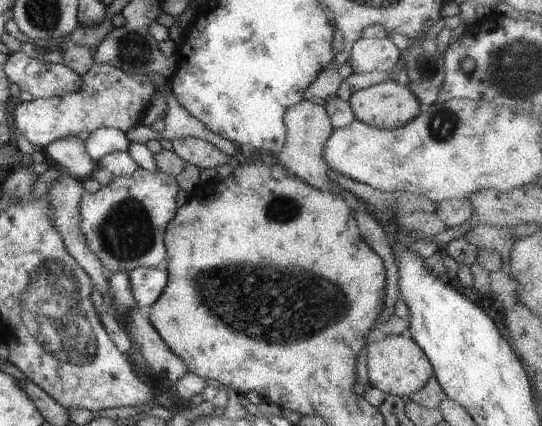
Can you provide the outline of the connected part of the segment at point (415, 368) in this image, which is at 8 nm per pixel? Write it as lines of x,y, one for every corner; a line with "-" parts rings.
402,334
383,337
369,343
366,350
366,367
369,384
392,396
411,395
421,389
433,370
421,348

